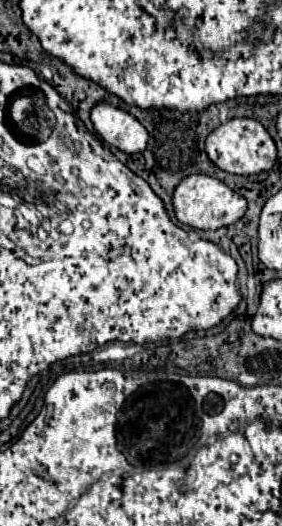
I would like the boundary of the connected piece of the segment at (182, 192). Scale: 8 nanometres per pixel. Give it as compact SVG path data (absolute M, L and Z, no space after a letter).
M192 174L182 178L180 184L174 188L172 204L174 204L176 218L182 224L198 230L218 230L222 226L232 226L246 212L246 200L238 192L230 190L218 178L212 178L206 174Z

